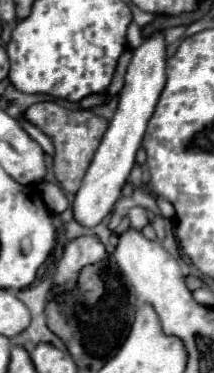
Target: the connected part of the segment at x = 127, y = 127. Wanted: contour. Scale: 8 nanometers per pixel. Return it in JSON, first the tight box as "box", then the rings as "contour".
{"box":[73,33,165,227],"contour":[[[155,33],[151,39],[147,39],[141,47],[133,51],[133,59],[125,75],[125,87],[119,93],[119,107],[109,123],[107,133],[103,135],[99,143],[99,149],[73,201],[73,215],[77,223],[85,227],[95,227],[111,213],[135,165],[137,149],[141,147],[141,139],[145,135],[147,123],[155,111],[155,105],[159,101],[163,87],[165,87],[165,41],[163,41],[163,35]]]}

